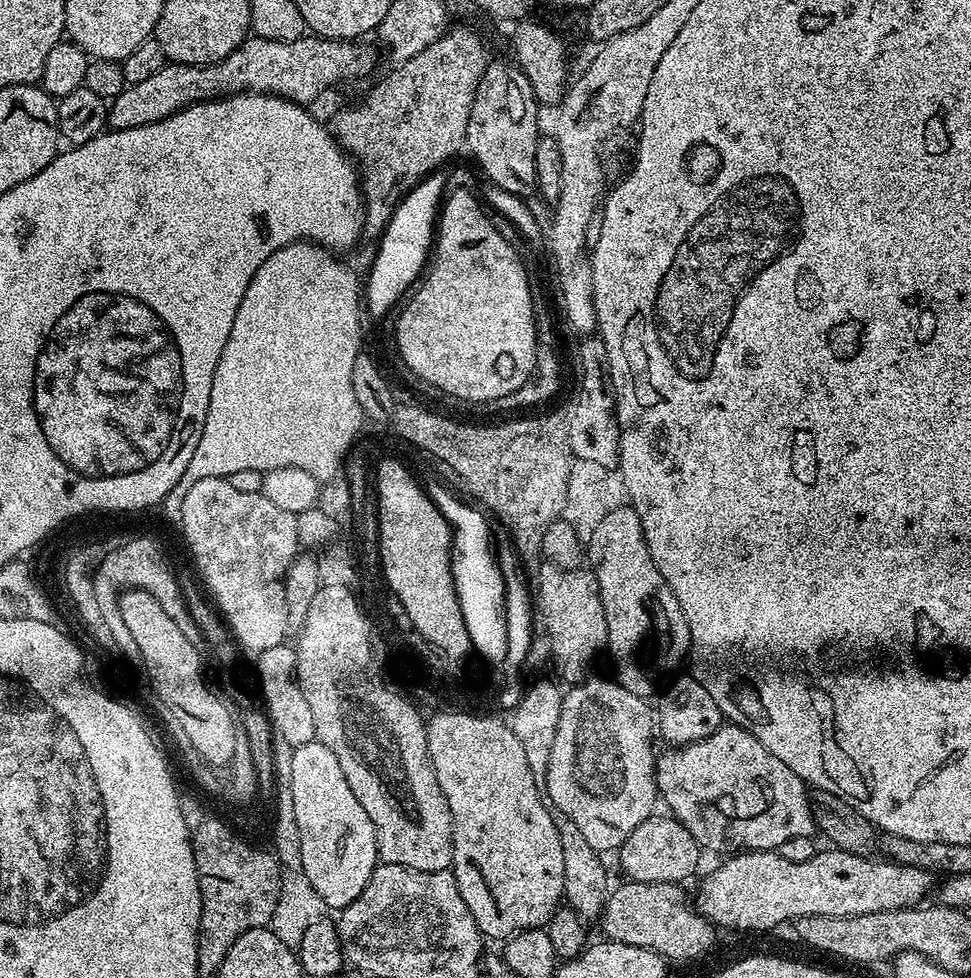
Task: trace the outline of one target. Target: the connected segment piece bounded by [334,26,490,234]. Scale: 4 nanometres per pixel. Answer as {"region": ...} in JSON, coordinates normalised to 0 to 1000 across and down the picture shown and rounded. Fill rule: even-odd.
{"region":[[[462,28],[451,43],[443,43],[443,47],[426,55],[426,59],[416,65],[408,65],[401,78],[393,79],[376,96],[372,106],[363,106],[347,117],[344,138],[371,177],[375,227],[380,238],[394,238],[412,206],[443,177],[456,173],[457,167],[481,148],[484,112],[504,64],[503,49],[488,30]]]}

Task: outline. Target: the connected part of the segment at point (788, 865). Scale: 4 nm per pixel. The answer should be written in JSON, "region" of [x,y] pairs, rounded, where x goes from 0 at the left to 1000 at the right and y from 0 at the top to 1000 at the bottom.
{"region":[[[769,869],[751,874],[734,893],[730,896],[724,897],[720,901],[721,909],[718,910],[717,916],[715,912],[715,927],[718,933],[722,933],[724,937],[729,940],[729,944],[734,947],[740,947],[746,949],[759,949],[762,953],[791,953],[794,949],[802,947],[806,941],[813,941],[813,943],[819,943],[824,941],[827,937],[887,937],[888,935],[900,935],[901,933],[920,933],[926,928],[938,928],[946,925],[947,920],[956,911],[960,908],[960,900],[962,900],[961,893],[954,889],[942,888],[937,884],[927,884],[915,877],[899,877],[895,875],[881,875],[880,872],[866,871],[864,869],[854,869],[855,871],[849,871],[849,869],[841,870],[838,877],[834,877],[830,881],[814,881],[814,877],[805,877],[805,873],[802,869],[796,869],[794,871],[771,871]]]}

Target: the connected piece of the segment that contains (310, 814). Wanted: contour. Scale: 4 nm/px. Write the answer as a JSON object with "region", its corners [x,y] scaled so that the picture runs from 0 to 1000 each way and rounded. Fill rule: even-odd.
{"region":[[[323,756],[301,767],[301,807],[303,808],[303,836],[307,838],[307,857],[311,861],[311,890],[315,898],[319,898],[319,906],[327,910],[335,929],[349,930],[360,926],[373,910],[377,910],[377,902],[381,902],[383,892],[389,882],[385,845],[381,836],[377,836],[377,828],[369,816],[365,816],[365,808],[356,801],[356,791],[352,791],[352,783],[348,775],[340,768],[340,763]]]}

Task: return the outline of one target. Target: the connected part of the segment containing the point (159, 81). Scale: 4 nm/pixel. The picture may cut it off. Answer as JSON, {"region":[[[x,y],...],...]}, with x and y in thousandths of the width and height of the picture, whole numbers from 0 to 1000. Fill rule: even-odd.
{"region":[[[314,35],[308,41],[300,41],[299,43],[282,43],[281,41],[271,41],[269,37],[261,36],[258,39],[245,46],[238,53],[238,55],[227,61],[222,65],[178,65],[176,63],[170,64],[167,72],[163,72],[159,76],[154,76],[154,80],[146,80],[146,84],[141,86],[133,86],[126,92],[126,96],[122,96],[113,104],[113,109],[110,111],[110,130],[118,133],[122,131],[141,131],[147,127],[154,125],[163,125],[175,121],[181,115],[185,115],[188,110],[194,110],[198,106],[205,106],[208,102],[220,102],[228,98],[237,98],[244,94],[273,94],[275,98],[294,98],[296,102],[302,102],[304,106],[311,106],[314,108],[320,107],[320,102],[325,102],[333,96],[337,90],[342,90],[345,86],[350,86],[353,82],[367,82],[370,78],[379,78],[383,74],[383,69],[387,65],[387,53],[381,46],[375,45],[379,43],[368,43],[366,41],[335,41],[332,37],[324,35]]]}

